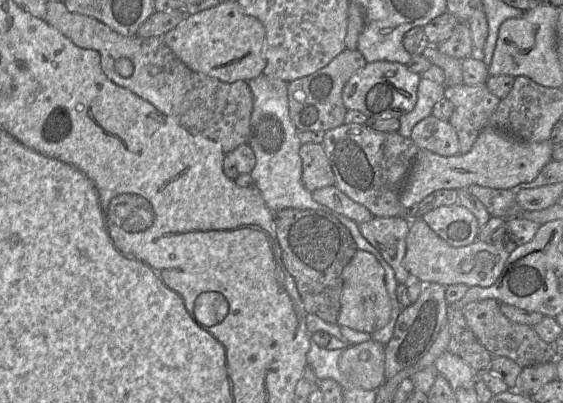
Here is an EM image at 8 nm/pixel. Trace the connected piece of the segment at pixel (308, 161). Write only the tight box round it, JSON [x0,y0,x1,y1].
[299,144,335,192]

